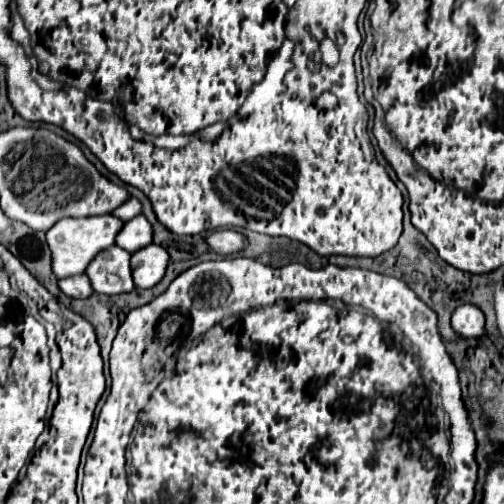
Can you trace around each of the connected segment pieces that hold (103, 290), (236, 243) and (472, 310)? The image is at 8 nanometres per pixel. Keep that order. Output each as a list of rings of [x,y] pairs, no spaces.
[[[118,246],[106,248],[94,256],[84,272],[98,294],[122,294],[134,290],[130,272],[130,254]]]
[[[220,230],[220,232],[212,232],[210,236],[206,236],[206,244],[212,252],[228,256],[228,254],[238,252],[244,246],[244,238],[242,234],[234,230]]]
[[[460,304],[452,312],[452,330],[464,338],[480,338],[484,334],[484,314],[474,304]]]

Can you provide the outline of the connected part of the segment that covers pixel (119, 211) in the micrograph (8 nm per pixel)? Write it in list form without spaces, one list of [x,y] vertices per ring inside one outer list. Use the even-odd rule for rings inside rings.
[[[128,198],[120,208],[116,208],[116,210],[112,212],[112,216],[116,216],[116,218],[120,218],[120,220],[128,222],[128,220],[132,220],[134,216],[138,216],[138,214],[140,214],[140,210],[142,210],[140,202],[138,202],[136,198]]]

